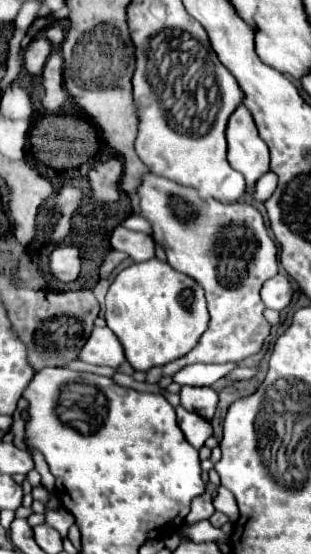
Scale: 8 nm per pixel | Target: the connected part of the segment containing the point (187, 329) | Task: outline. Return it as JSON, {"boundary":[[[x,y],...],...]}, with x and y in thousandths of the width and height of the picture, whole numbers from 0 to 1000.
{"boundary":[[[486,466],[473,473],[415,480],[376,495],[338,538],[338,574],[344,588],[370,599],[370,606],[395,621],[402,646],[428,661],[428,668],[473,671],[479,661],[531,661],[537,653],[588,646],[588,639],[614,635],[633,625],[646,603],[666,596],[672,563],[653,520],[627,505],[556,487],[537,473]]]}

